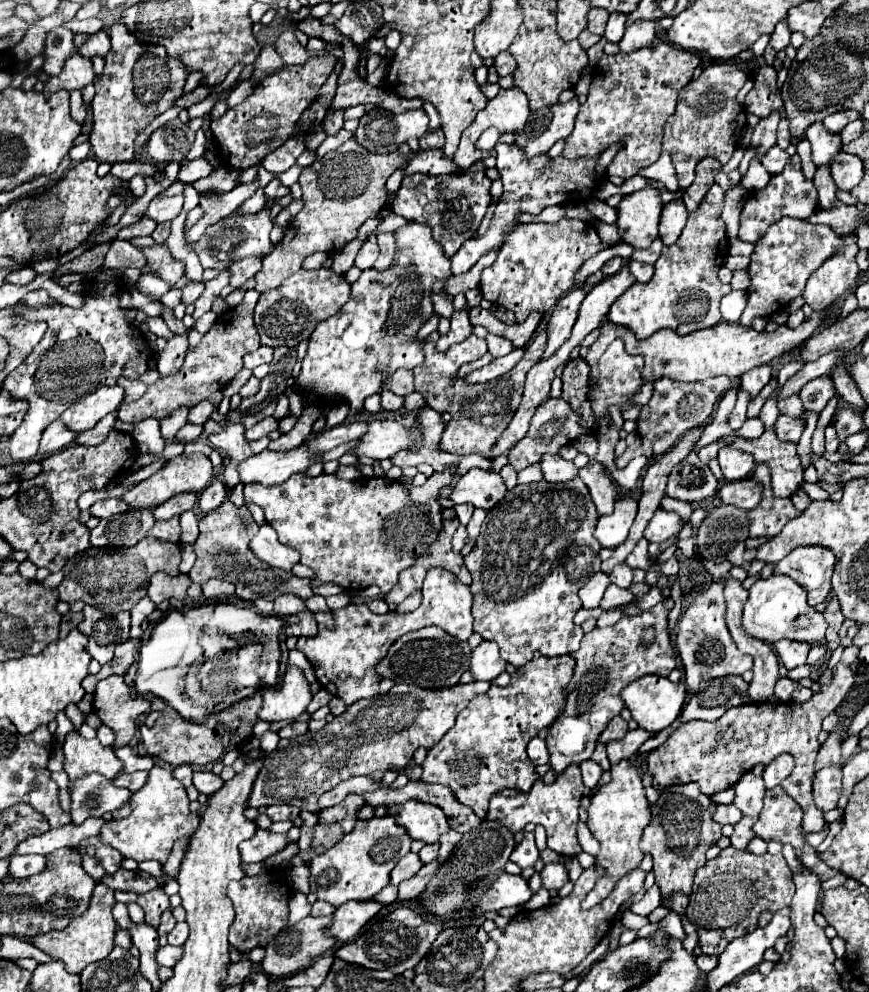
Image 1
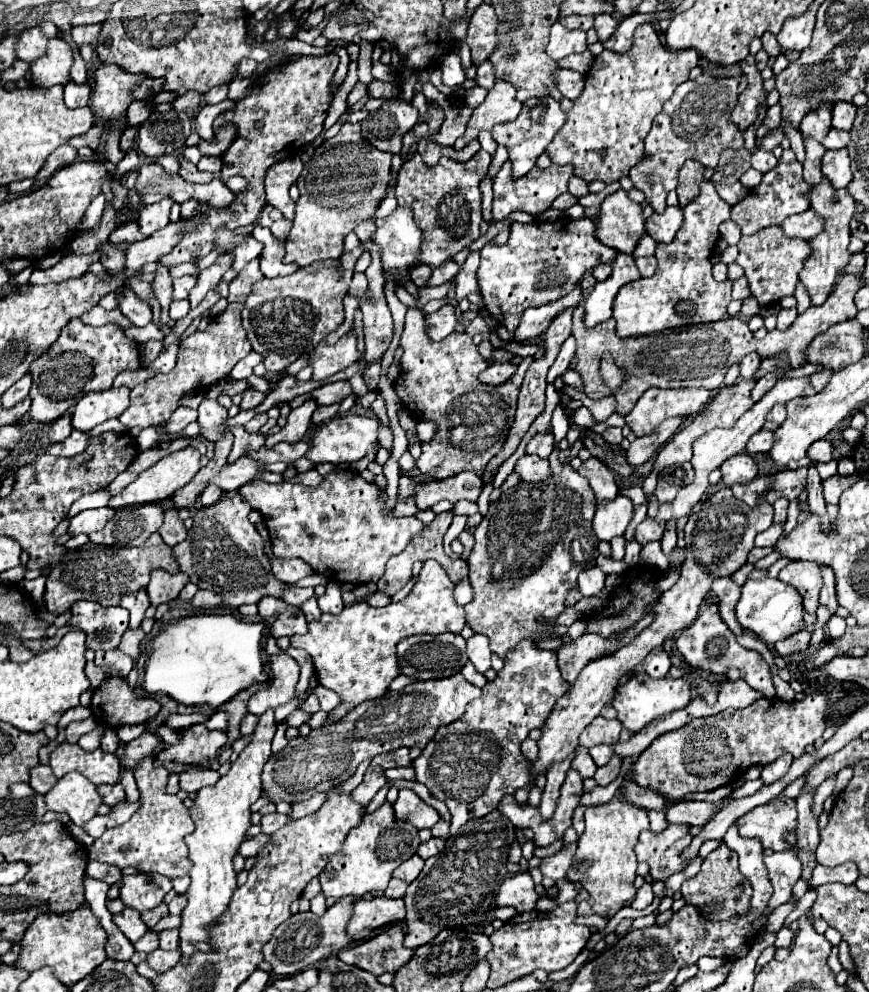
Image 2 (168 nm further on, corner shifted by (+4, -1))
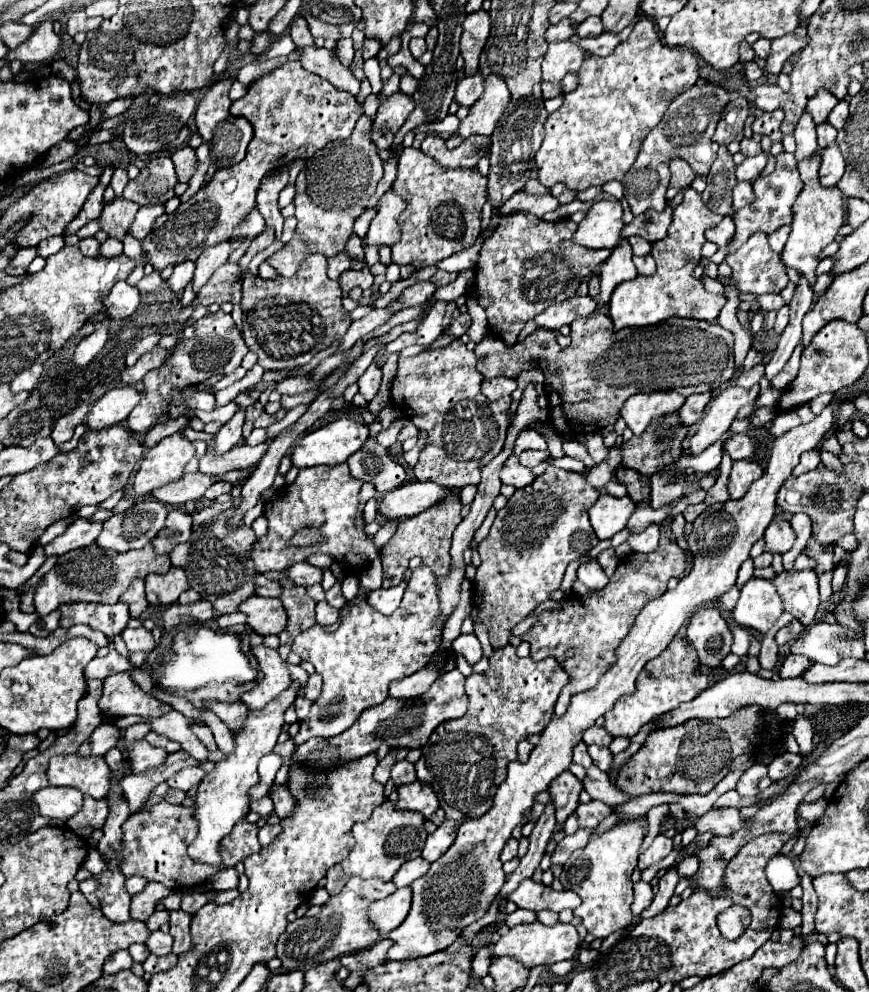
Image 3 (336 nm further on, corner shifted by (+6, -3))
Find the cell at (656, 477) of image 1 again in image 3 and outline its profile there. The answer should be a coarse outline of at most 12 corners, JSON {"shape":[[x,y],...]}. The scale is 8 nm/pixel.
{"shape":[[730,385],[712,397],[708,413],[688,437],[698,455],[728,431],[738,411],[758,397]]}

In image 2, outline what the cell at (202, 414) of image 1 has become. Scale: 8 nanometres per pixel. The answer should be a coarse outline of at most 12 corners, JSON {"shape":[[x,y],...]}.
{"shape":[[178,407],[166,421],[164,433],[176,435],[198,413],[190,407]]}

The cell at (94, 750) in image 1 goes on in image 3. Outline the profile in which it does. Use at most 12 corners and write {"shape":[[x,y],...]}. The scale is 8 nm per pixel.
{"shape":[[56,755],[50,785],[72,785],[94,799],[110,791],[104,757]]}

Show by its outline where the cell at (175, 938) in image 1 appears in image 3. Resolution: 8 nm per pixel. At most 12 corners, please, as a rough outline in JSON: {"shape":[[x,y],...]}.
{"shape":[[154,931],[146,947],[154,955],[172,951],[172,935]]}

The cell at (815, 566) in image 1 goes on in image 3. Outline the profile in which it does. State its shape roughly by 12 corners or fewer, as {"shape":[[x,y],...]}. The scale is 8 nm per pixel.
{"shape":[[812,569],[782,571],[772,579],[802,625],[818,613]]}

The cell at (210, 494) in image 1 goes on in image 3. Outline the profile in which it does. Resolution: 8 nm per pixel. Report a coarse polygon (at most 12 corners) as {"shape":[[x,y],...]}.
{"shape":[[226,481],[214,483],[204,497],[214,501],[222,493],[230,493],[232,485]]}

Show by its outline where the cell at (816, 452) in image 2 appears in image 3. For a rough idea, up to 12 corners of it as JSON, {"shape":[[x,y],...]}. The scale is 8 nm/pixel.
{"shape":[[812,449],[800,457],[794,475],[816,469],[820,465],[820,451]]}

